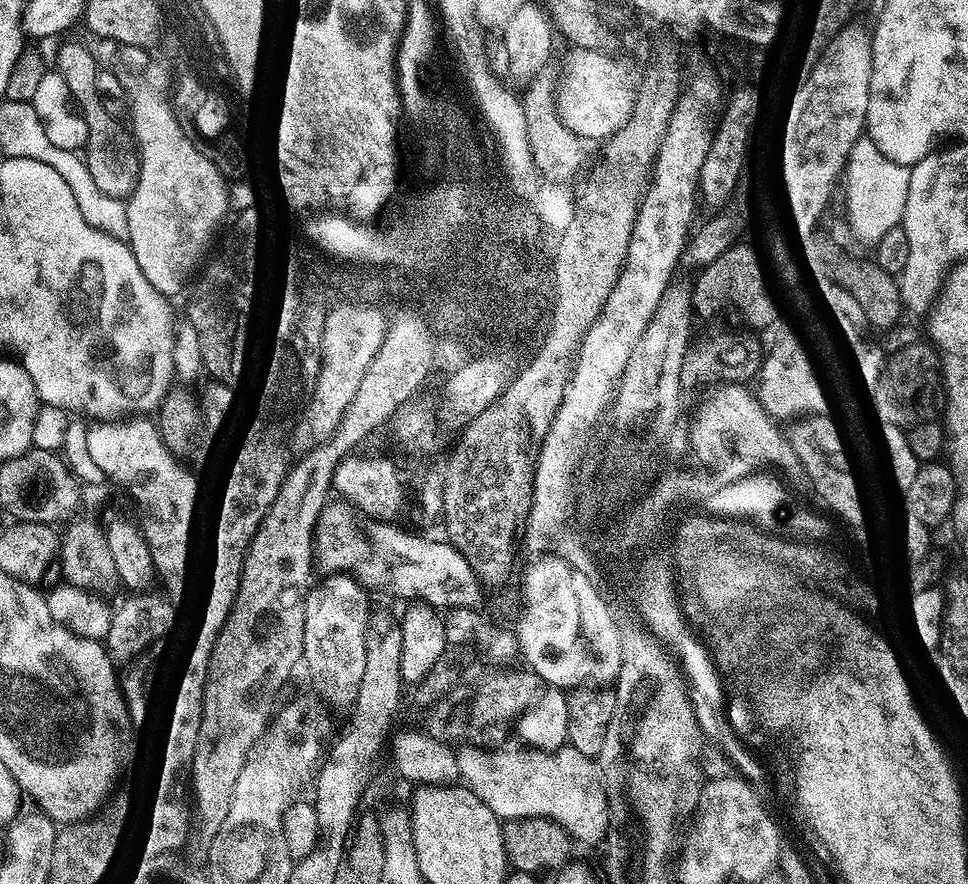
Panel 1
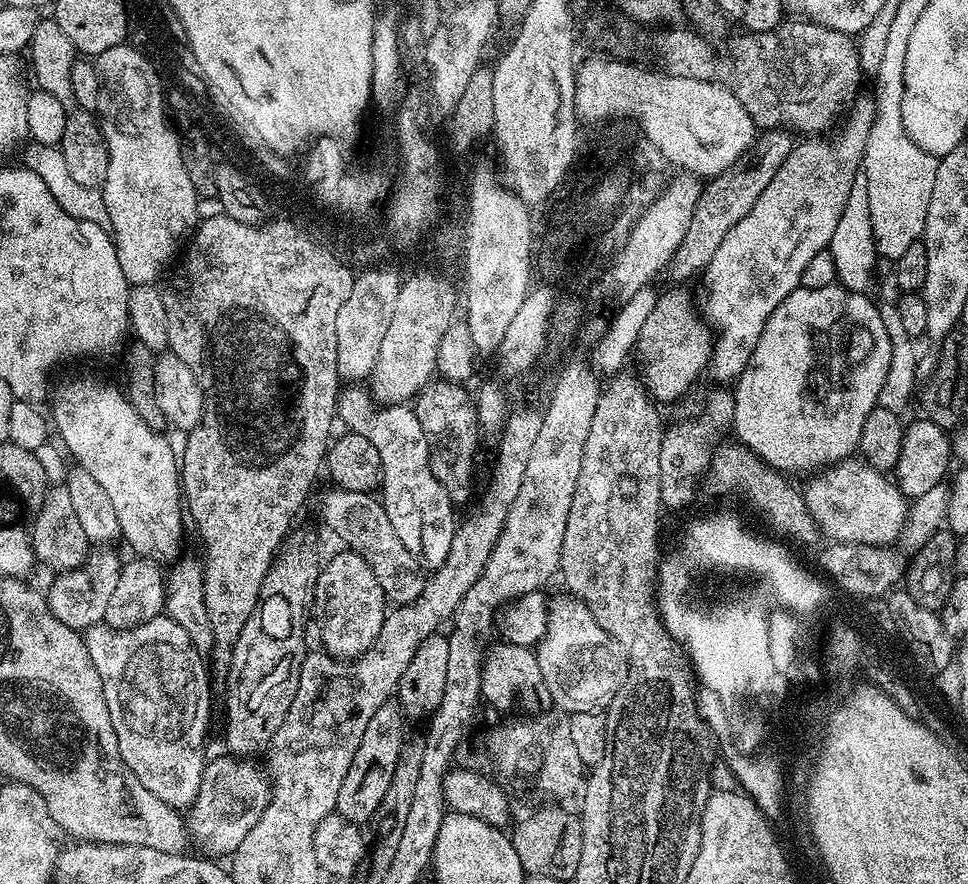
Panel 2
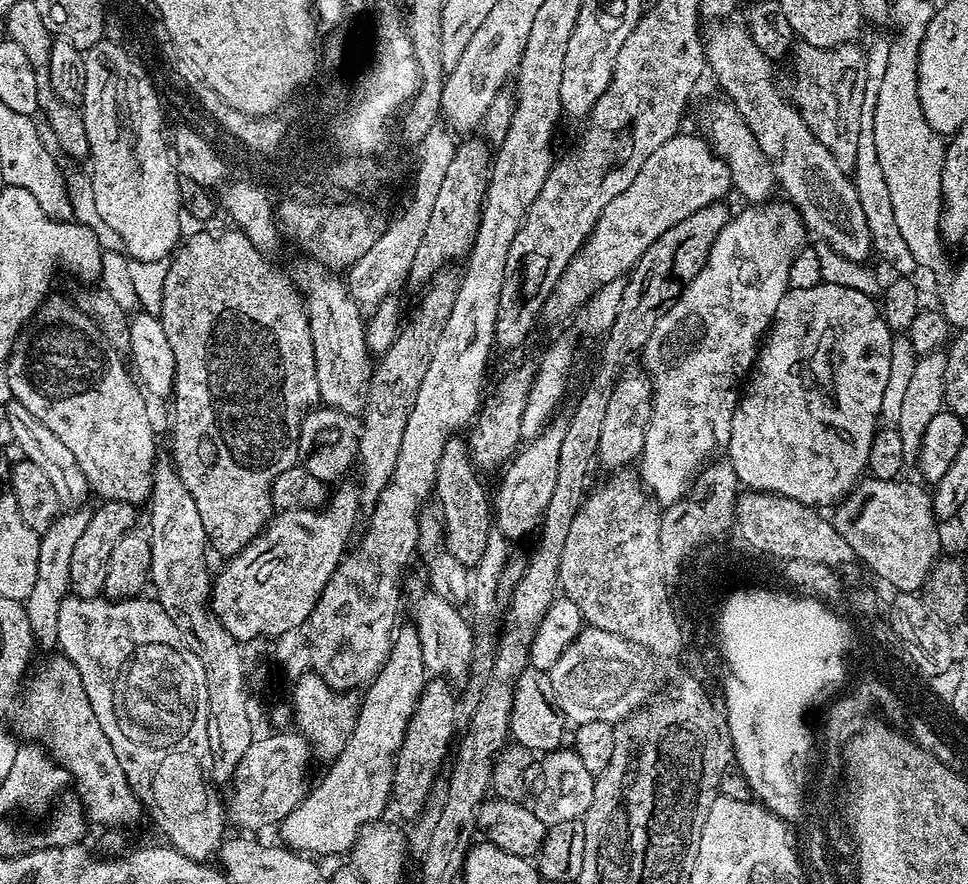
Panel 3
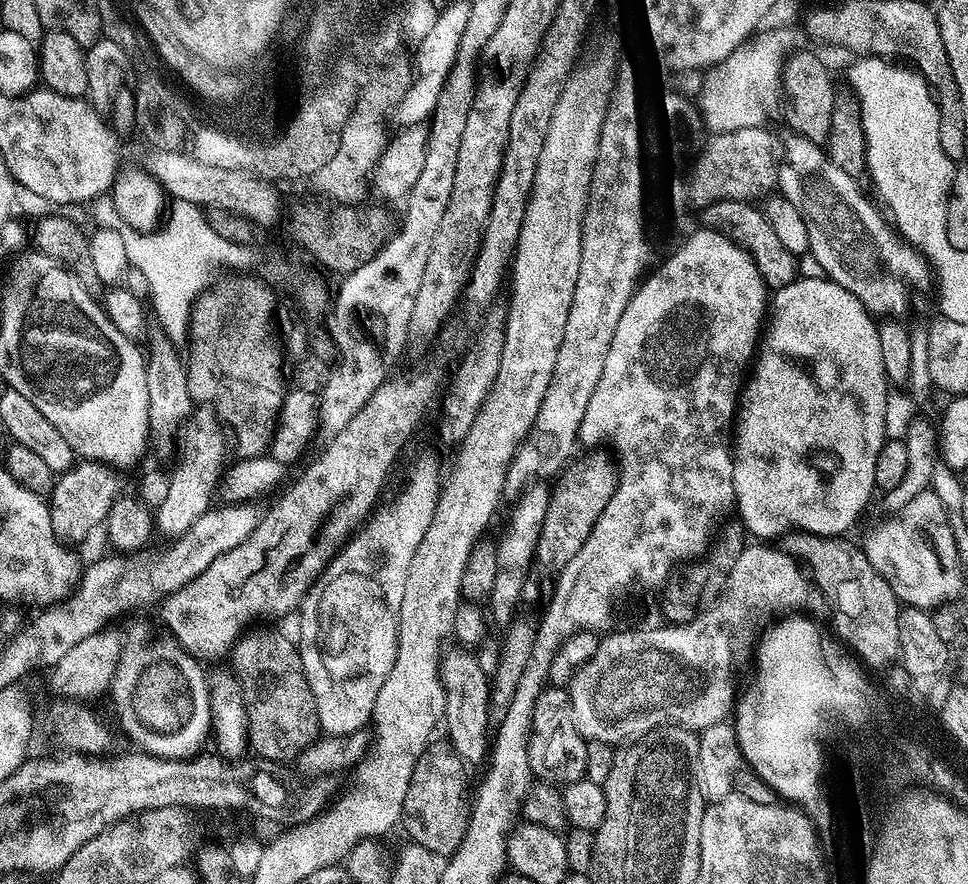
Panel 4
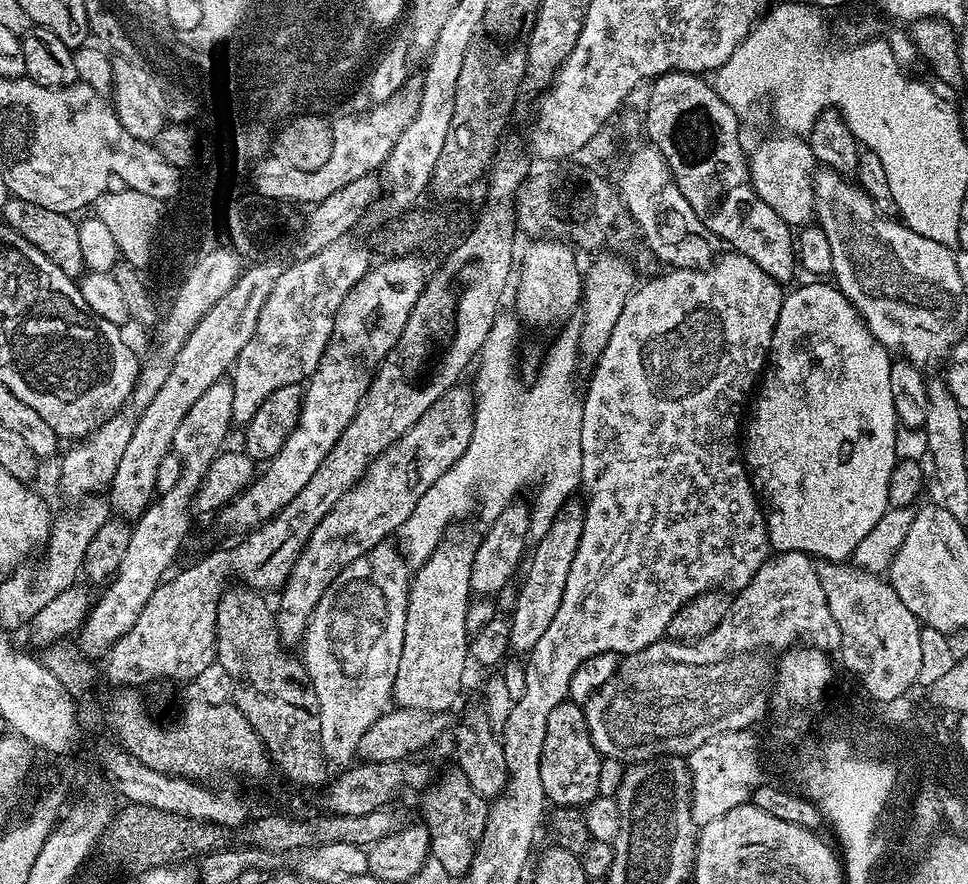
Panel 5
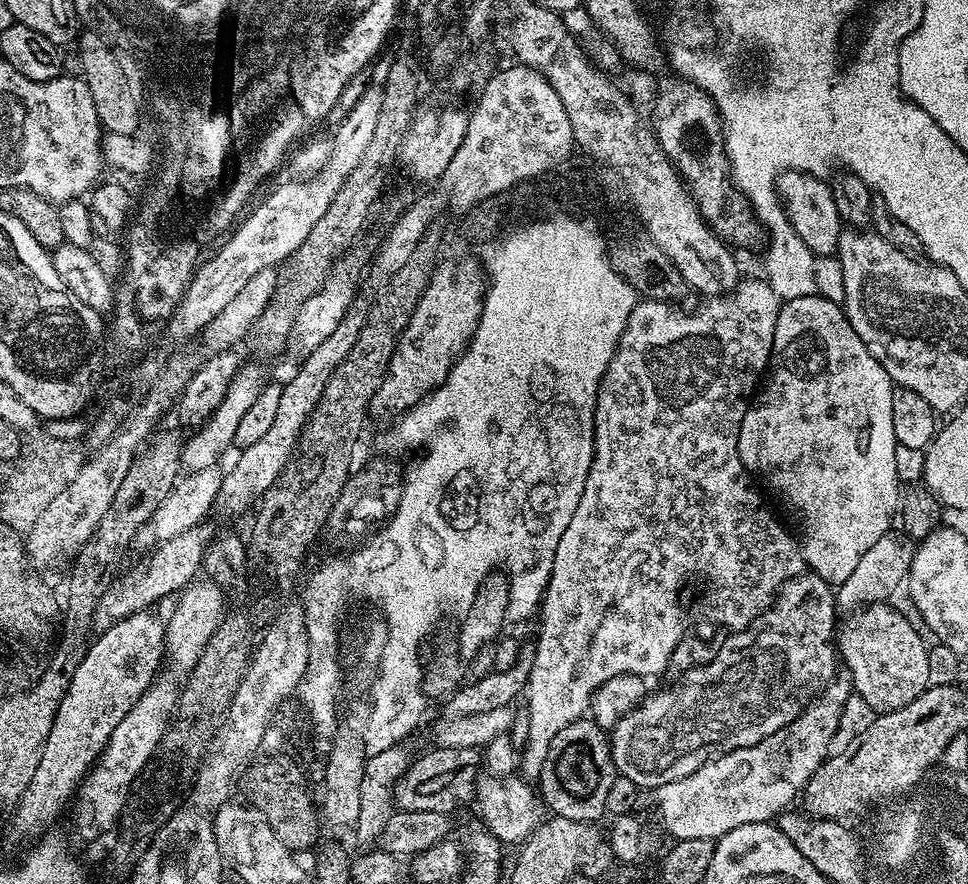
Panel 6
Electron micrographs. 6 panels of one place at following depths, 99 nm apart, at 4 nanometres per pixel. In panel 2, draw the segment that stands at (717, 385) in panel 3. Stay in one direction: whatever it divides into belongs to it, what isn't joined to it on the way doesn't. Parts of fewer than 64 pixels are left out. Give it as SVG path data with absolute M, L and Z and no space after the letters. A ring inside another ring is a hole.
M832 146L824 152L796 151L796 156L790 157L792 160L786 158L786 162L782 162L770 186L762 190L758 202L754 202L754 210L750 210L750 214L746 214L746 218L742 218L742 222L738 222L738 226L726 234L726 238L722 238L722 246L718 246L712 263L706 269L708 293L704 296L702 312L715 331L710 374L712 372L716 380L734 382L740 377L750 362L754 346L758 346L758 338L762 338L762 330L770 314L774 314L776 307L800 287L802 270L806 270L810 258L829 247L858 167L851 158L845 162L844 153L837 153Z

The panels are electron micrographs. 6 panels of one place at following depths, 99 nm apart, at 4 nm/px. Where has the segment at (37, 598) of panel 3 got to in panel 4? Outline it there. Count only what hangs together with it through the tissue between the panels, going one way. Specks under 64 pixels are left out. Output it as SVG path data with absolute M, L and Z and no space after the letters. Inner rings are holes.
M81 461L67 471L61 473L55 481L48 496L50 508L51 530L57 541L64 544L80 542L90 532L105 523L108 512L117 499L118 486L115 471L99 461Z

